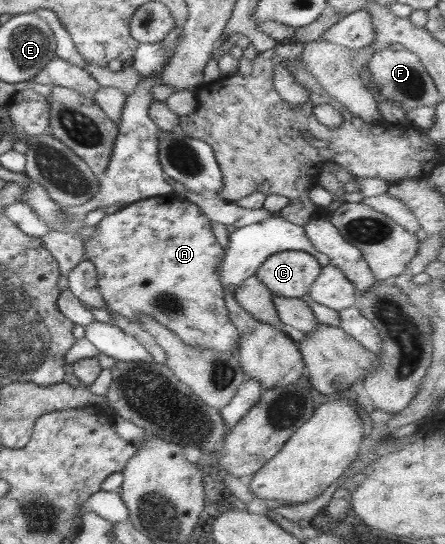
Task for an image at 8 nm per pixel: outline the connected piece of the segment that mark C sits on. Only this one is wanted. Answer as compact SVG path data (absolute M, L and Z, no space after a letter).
M288 250L273 253L255 271L255 276L280 297L301 298L320 275L319 261L309 253Z

